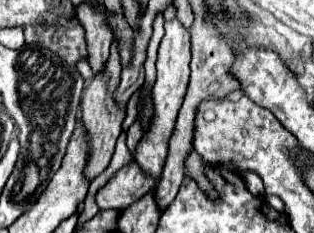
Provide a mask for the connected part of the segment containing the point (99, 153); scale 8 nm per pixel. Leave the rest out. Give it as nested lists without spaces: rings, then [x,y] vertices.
[[[116,39],[112,41],[112,49],[110,49],[110,57],[104,65],[106,69],[102,69],[84,89],[84,95],[82,95],[82,121],[84,121],[84,127],[86,127],[86,133],[88,133],[88,141],[90,141],[90,165],[86,167],[86,177],[88,179],[94,179],[98,177],[112,153],[114,153],[114,145],[116,145],[116,139],[122,131],[122,121],[126,117],[126,109],[120,109],[120,105],[116,103],[114,99],[114,91],[118,89],[118,83],[120,83],[120,71],[122,71],[122,61],[120,61],[120,53],[118,53],[118,43]]]

